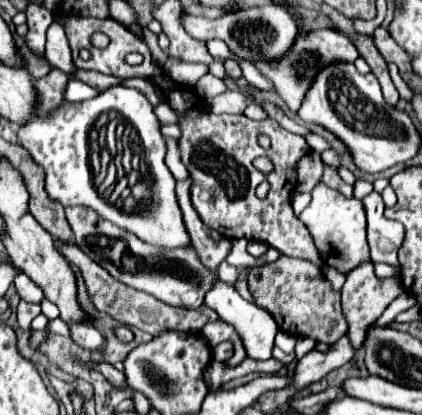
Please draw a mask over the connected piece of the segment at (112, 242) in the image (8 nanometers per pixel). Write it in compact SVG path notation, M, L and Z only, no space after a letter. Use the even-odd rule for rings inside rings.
M65 207L67 221L71 225L75 245L89 255L95 263L105 267L115 279L127 283L133 289L141 289L151 293L153 297L177 305L177 307L201 307L205 293L219 281L217 273L209 271L193 245L177 247L177 249L163 249L141 241L137 235L101 219L97 211L89 207Z

